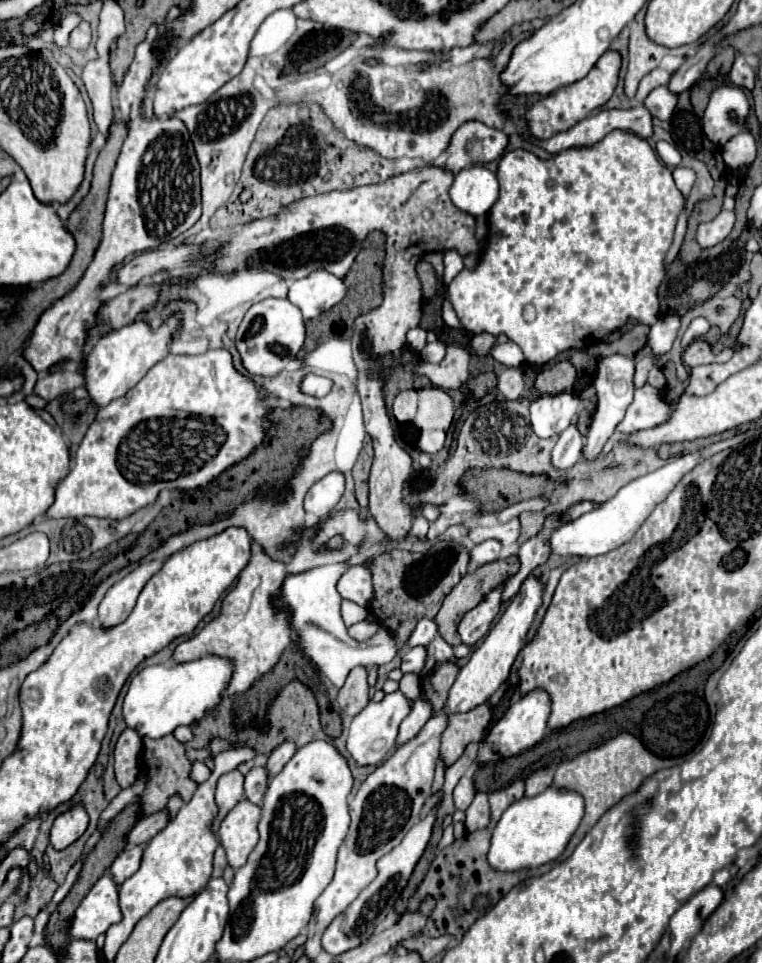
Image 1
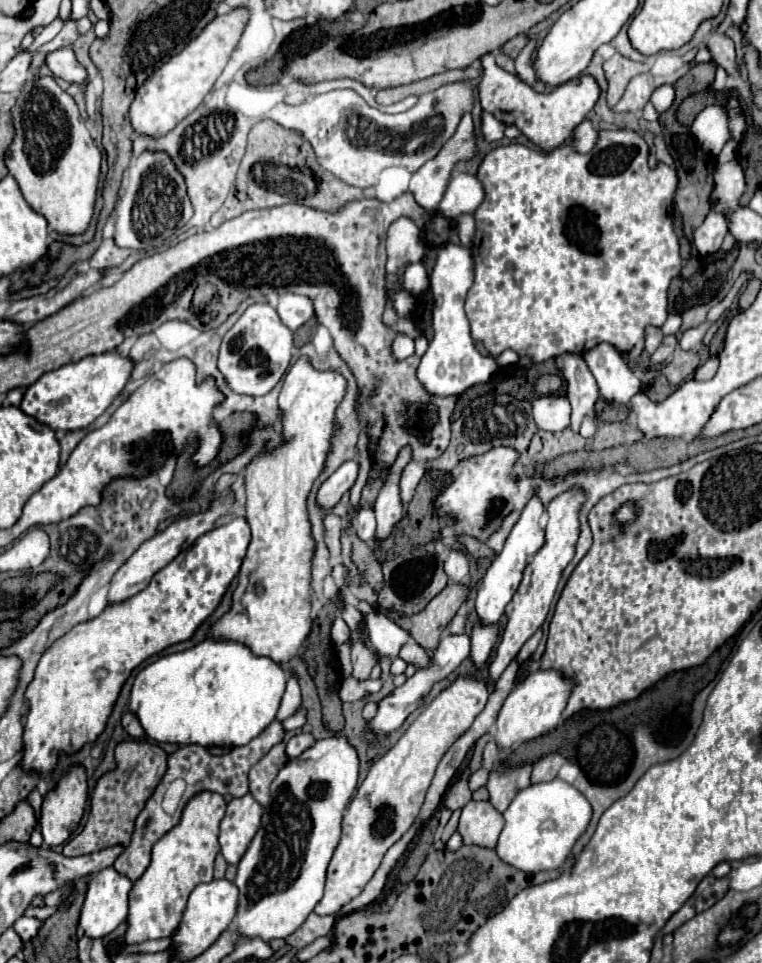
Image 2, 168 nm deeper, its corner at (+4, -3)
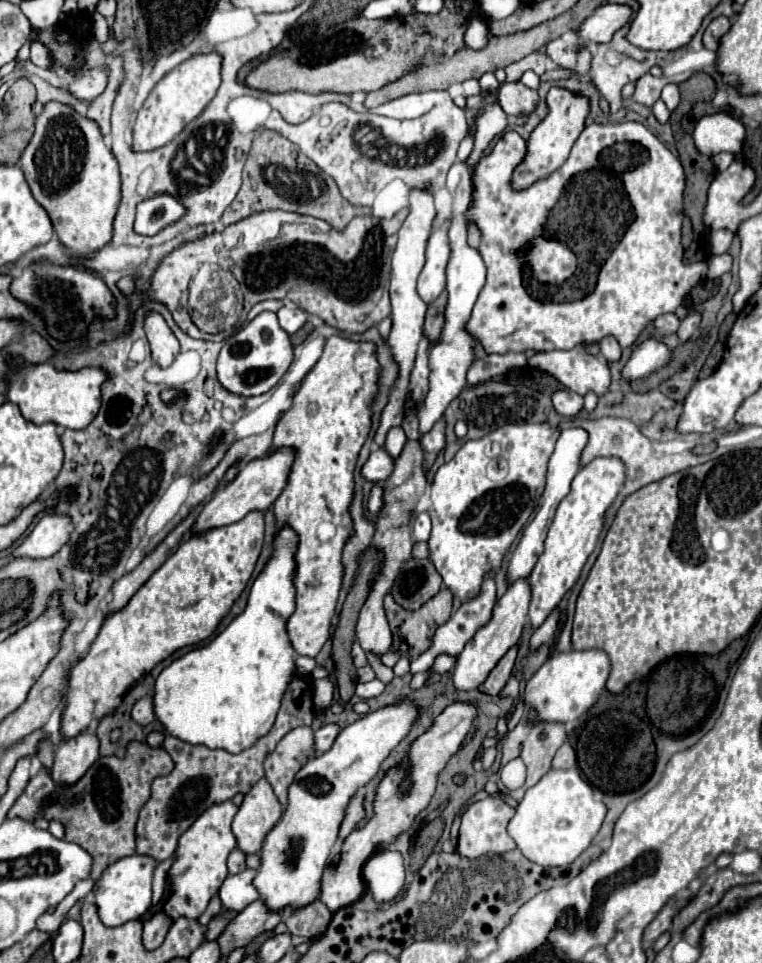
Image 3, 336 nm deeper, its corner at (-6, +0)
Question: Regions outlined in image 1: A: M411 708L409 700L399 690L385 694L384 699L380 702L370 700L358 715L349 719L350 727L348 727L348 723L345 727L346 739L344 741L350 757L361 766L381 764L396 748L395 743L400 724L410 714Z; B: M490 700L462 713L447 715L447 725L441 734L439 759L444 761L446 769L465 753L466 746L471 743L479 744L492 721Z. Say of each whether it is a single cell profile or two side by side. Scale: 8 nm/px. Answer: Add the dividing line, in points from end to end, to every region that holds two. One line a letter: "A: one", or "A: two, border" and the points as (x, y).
A: one
B: one

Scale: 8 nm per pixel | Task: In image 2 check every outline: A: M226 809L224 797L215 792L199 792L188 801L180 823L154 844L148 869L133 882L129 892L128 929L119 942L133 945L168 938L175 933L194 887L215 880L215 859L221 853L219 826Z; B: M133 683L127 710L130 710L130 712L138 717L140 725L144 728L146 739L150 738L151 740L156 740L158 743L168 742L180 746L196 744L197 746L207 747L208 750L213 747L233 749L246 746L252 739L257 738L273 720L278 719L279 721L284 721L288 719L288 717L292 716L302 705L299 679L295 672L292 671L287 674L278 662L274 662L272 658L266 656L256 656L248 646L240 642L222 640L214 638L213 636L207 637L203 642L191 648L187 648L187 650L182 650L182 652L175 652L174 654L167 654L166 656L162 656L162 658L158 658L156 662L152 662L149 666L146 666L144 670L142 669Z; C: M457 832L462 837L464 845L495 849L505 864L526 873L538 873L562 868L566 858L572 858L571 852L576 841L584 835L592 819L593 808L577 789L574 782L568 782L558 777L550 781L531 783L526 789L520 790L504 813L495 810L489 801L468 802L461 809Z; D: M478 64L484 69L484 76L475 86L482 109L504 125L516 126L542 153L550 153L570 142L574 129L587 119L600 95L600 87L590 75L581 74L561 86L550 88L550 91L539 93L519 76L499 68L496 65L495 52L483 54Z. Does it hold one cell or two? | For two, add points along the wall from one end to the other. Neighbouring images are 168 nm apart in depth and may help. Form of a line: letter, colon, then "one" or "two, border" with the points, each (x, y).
A: one
B: two, border (288, 674), (282, 696), (275, 718)
C: two, border (503, 813), (504, 823), (499, 832), (495, 848)
D: one

